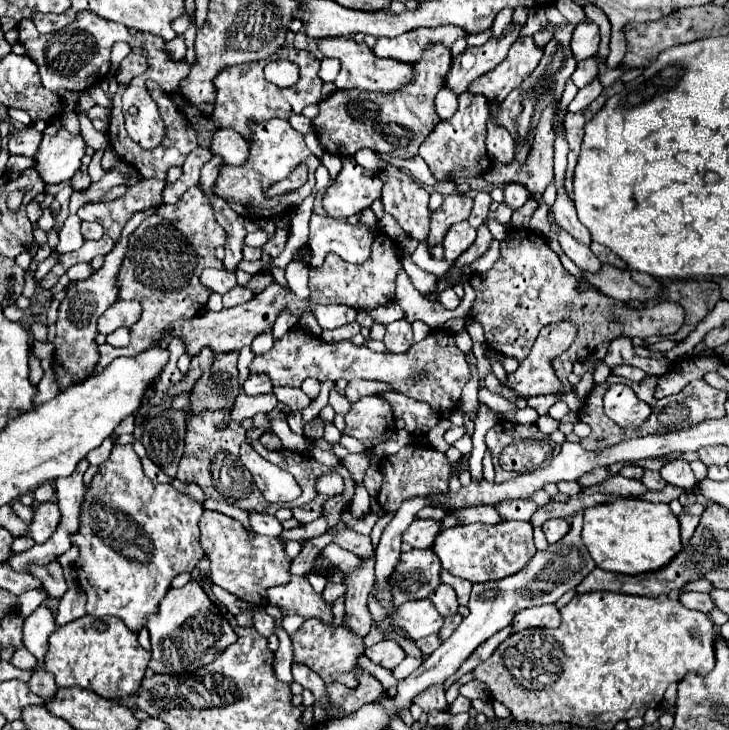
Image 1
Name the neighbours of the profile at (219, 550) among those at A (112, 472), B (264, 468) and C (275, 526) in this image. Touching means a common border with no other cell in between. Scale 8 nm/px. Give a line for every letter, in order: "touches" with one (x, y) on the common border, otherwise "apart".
A: touches (198, 534)
B: apart
C: touches (265, 535)

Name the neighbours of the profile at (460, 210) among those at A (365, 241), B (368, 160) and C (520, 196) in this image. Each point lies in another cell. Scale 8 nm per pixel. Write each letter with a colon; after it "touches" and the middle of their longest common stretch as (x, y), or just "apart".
A: apart
B: apart
C: apart

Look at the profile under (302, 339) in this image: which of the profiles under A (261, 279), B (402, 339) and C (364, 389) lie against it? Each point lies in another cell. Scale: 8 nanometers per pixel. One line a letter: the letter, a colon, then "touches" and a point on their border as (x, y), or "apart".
A: apart
B: touches (402, 352)
C: touches (373, 380)

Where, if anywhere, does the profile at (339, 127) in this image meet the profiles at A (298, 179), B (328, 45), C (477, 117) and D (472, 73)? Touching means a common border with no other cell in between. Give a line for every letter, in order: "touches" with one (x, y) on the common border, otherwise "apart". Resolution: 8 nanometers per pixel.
A: apart
B: touches (382, 92)
C: touches (427, 136)
D: touches (447, 72)

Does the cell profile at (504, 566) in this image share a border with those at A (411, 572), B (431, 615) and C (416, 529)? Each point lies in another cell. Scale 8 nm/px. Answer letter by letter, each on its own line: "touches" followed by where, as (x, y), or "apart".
A: touches (437, 558)
B: apart
C: touches (435, 538)

